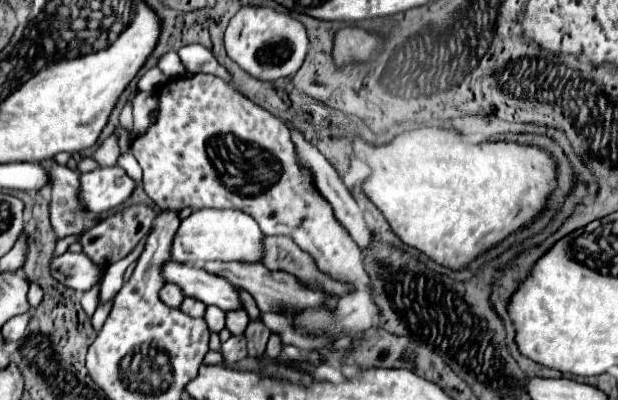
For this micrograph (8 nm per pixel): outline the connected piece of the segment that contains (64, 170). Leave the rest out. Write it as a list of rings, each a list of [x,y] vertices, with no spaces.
[[[51,163],[49,175],[53,177],[53,197],[49,205],[49,215],[51,215],[51,227],[57,235],[57,239],[79,235],[87,229],[91,229],[101,221],[97,215],[89,215],[79,193],[79,175],[71,171],[65,165]]]

